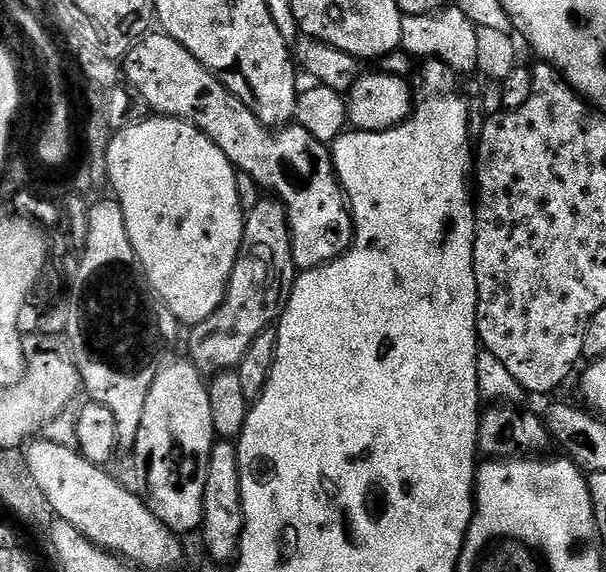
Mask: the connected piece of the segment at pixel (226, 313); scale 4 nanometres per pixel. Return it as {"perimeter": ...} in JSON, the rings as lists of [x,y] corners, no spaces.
{"perimeter":[[[272,196],[261,197],[258,205],[247,211],[244,219],[242,248],[238,252],[238,261],[228,281],[224,299],[214,313],[206,316],[198,325],[191,327],[188,333],[188,354],[193,366],[205,375],[211,376],[221,370],[239,367],[252,341],[258,332],[269,329],[279,319],[280,311],[288,302],[292,286],[296,282],[298,271],[292,262],[292,246],[289,244],[288,214],[284,206]]]}

